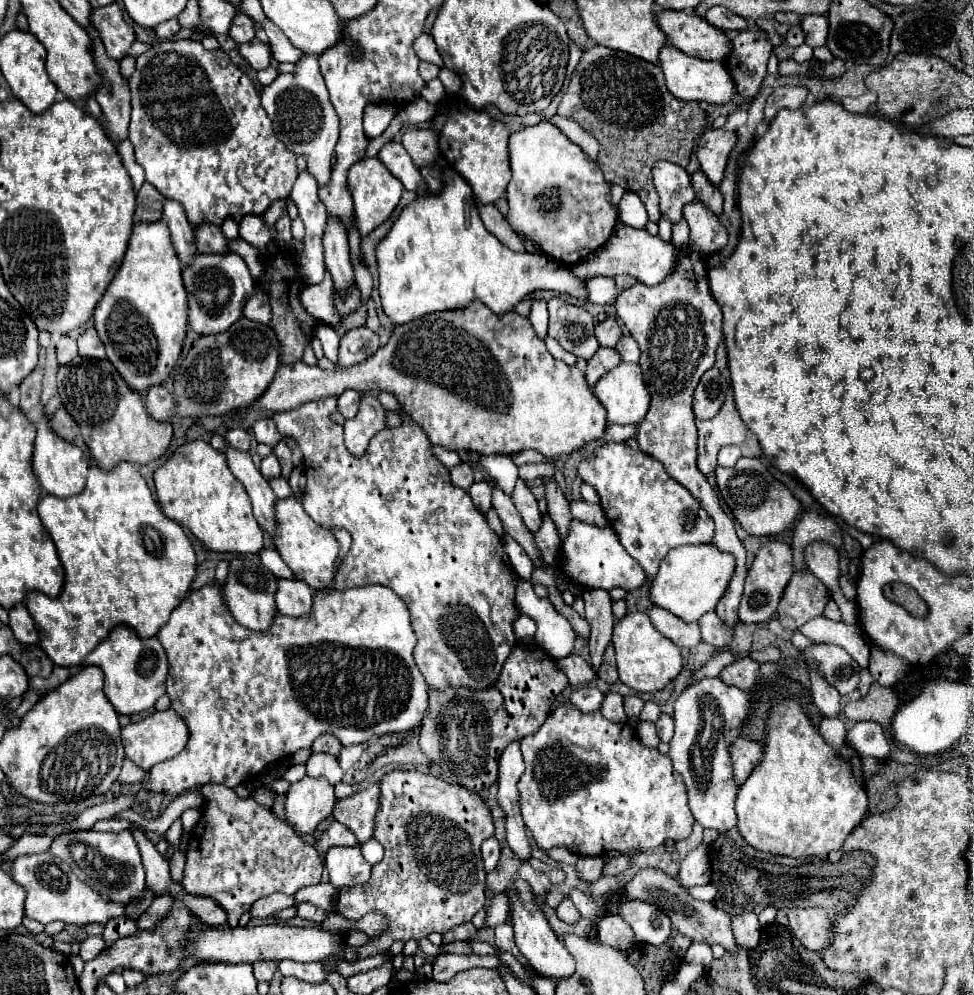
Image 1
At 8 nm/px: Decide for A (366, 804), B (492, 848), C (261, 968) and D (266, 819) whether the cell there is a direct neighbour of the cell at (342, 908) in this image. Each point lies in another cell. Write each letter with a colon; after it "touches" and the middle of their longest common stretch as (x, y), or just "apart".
A: touches (376, 810)
B: touches (481, 854)
C: apart
D: apart

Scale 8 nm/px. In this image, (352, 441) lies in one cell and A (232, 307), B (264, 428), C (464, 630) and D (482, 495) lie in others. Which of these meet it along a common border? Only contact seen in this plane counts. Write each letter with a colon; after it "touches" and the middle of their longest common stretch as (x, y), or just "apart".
A: apart
B: apart
C: touches (366, 447)
D: apart

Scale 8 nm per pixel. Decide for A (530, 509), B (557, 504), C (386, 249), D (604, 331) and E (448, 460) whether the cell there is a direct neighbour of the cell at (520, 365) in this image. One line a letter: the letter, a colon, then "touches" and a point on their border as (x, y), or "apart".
A: apart
B: apart
C: touches (457, 308)
D: apart
E: touches (445, 447)

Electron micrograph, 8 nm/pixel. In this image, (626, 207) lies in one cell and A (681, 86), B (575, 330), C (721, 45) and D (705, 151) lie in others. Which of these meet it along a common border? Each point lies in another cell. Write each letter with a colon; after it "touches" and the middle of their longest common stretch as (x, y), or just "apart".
A: apart
B: apart
C: apart
D: apart

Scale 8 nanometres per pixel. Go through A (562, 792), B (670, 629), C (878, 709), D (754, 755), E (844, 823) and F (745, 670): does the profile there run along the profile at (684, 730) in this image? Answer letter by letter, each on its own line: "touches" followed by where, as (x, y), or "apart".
A: touches (684, 786)
B: apart
C: apart
D: touches (731, 762)
E: touches (734, 807)
F: touches (732, 685)

